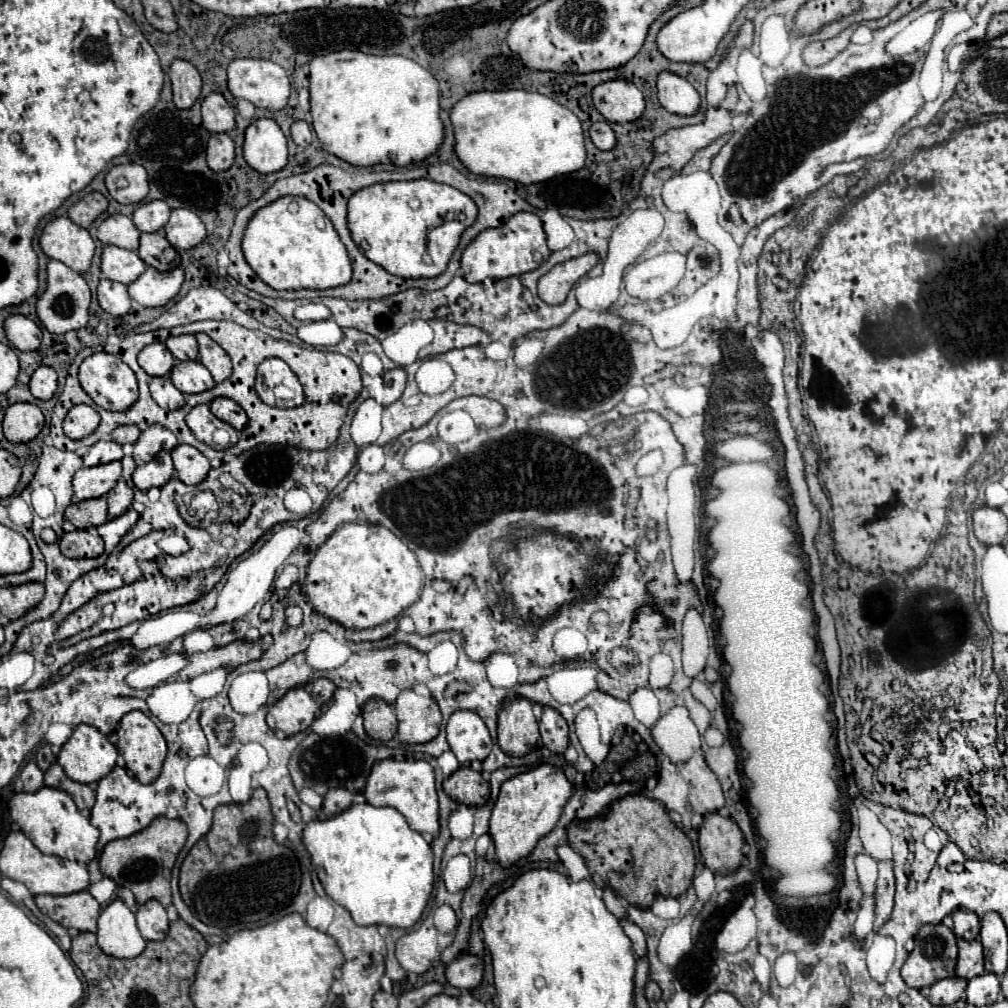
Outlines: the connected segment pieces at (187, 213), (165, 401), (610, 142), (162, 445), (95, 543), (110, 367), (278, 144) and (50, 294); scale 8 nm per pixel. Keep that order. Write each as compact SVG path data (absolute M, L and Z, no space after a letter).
M174 209L170 221L164 227L166 239L178 249L188 251L204 241L206 227L200 217L190 209Z
M154 377L150 381L150 393L152 393L152 399L164 407L164 409L180 409L186 401L184 401L184 395L174 387L172 379L170 377Z
M606 121L594 123L590 127L590 137L592 137L594 145L602 151L610 151L610 149L616 147L616 133L612 131L612 127Z
M152 425L150 429L142 431L138 443L134 445L134 461L138 465L152 461L160 451L172 451L178 445L174 433L162 425Z
M76 529L72 533L64 533L60 539L60 551L70 559L90 559L104 553L104 541L98 533L92 535L86 529Z
M94 353L80 365L80 385L96 405L108 411L126 411L138 399L134 371L116 355Z
M256 119L244 135L244 159L258 173L274 173L288 163L288 145L274 119Z
M50 261L48 263L48 289L40 297L40 301L36 305L36 311L38 311L38 319L44 323L44 327L50 333L68 333L68 331L86 327L90 301L92 301L90 287L80 273L72 271L70 267L66 267L60 261Z

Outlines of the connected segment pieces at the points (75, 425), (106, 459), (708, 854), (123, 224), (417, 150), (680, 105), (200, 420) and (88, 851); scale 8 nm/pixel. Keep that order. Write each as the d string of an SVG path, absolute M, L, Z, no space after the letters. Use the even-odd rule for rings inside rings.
M74 405L64 419L64 433L70 439L82 439L96 431L100 423L100 415L90 405Z
M98 441L84 455L84 465L86 467L96 467L96 465L112 463L112 461L122 461L122 457L124 457L124 453L122 453L122 447L118 443L114 443L114 441Z
M710 813L698 837L702 861L712 873L728 873L744 863L744 835L734 821Z
M120 213L108 217L98 227L98 239L104 245L116 245L122 249L136 251L138 249L138 237L140 237L140 231L132 223L132 219L126 215L120 215Z
M336 51L310 61L310 113L324 151L366 167L392 163L398 167L424 161L444 141L438 81L416 61L400 55L368 55Z
M662 73L662 77L658 77L658 101L674 115L694 115L700 109L698 91L674 73Z
M196 405L196 407L188 413L186 423L188 423L188 427L192 429L192 433L196 435L196 439L200 439L202 443L210 445L212 449L228 449L228 447L232 447L232 445L238 443L238 433L236 433L236 429L230 427L228 423L220 421L216 415L212 415L212 411L210 411L208 405ZM216 429L224 429L224 431L228 433L228 437L230 437L230 441L228 441L224 447L214 441Z
M42 787L38 793L16 793L10 799L10 817L44 855L56 855L78 863L88 863L96 857L98 829L90 825L88 817L82 817L72 797L60 789Z

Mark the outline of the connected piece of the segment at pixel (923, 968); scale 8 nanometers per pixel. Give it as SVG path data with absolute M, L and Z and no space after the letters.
M944 923L924 925L916 935L916 947L902 967L902 979L916 989L934 985L954 975L956 967L956 935Z

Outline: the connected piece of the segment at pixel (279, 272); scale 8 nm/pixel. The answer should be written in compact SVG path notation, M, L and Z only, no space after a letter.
M294 195L282 197L262 207L250 219L244 233L244 241L242 241L244 257L248 265L254 269L254 273L274 289L328 289L328 287L346 285L352 279L352 263L348 257L348 249L340 241L340 235L328 217L326 217L324 229L316 225L320 217L324 217L324 211L318 205L314 205L312 201L304 197L294 197Z

